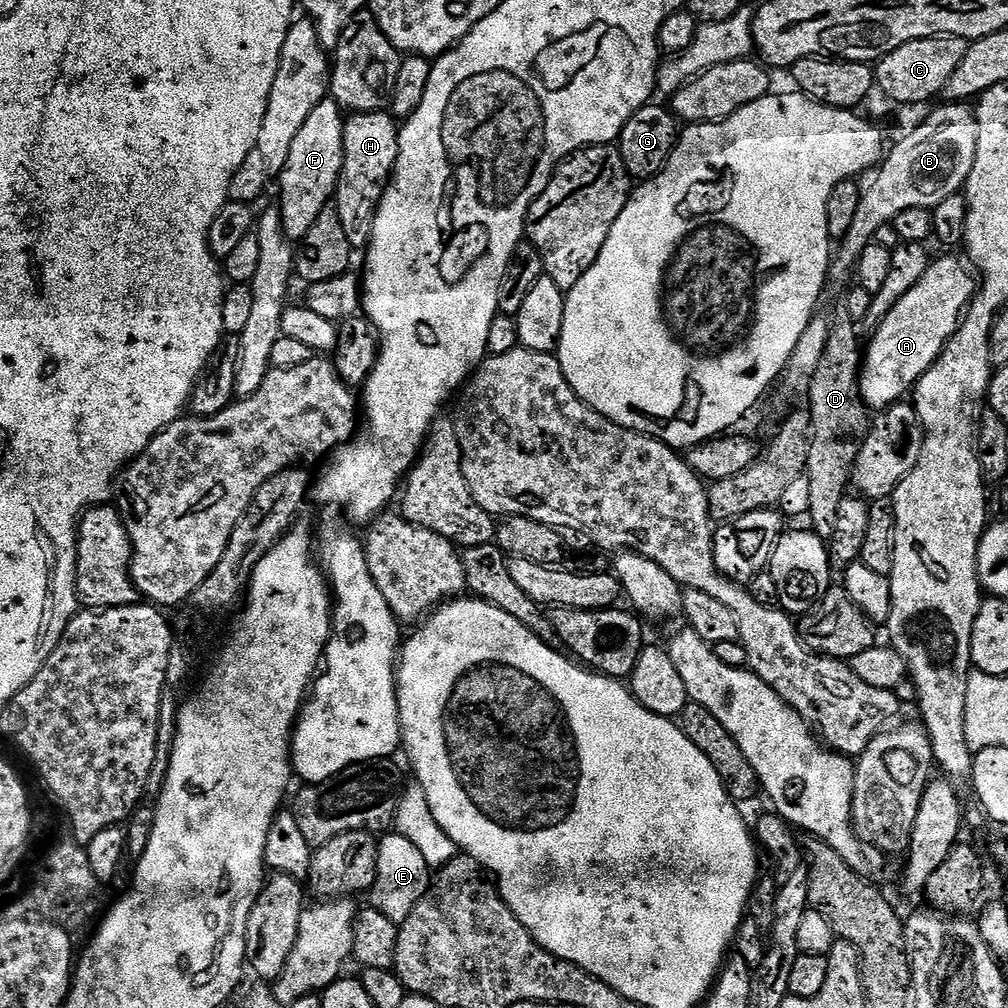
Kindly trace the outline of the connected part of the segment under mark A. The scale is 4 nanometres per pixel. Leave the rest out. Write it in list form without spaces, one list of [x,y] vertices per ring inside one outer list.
[[[944,254],[941,260],[933,259],[928,265],[926,274],[918,278],[918,286],[908,291],[894,310],[886,314],[886,318],[871,333],[872,341],[867,341],[866,351],[862,356],[862,371],[860,374],[860,394],[869,409],[883,410],[891,404],[899,404],[904,396],[915,389],[916,384],[932,368],[932,363],[944,352],[952,335],[960,326],[961,319],[978,291],[978,280],[968,273],[969,265],[956,257],[956,254]]]

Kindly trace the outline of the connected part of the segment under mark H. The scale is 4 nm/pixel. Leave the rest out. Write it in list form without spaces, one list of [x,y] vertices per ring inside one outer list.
[[[387,111],[358,112],[344,121],[344,161],[336,184],[334,207],[338,218],[342,218],[342,230],[346,230],[346,238],[354,250],[367,249],[372,240],[376,207],[396,168],[399,141],[400,128]]]

